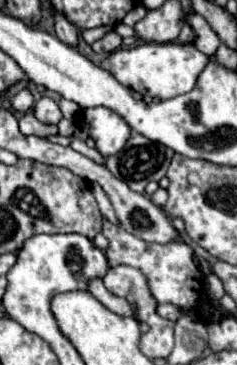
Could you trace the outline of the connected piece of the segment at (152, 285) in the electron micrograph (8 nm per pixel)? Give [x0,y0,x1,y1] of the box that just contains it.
[103,220,203,314]

